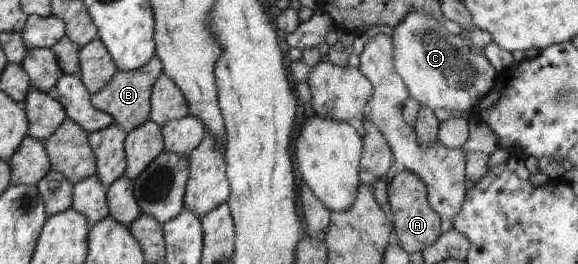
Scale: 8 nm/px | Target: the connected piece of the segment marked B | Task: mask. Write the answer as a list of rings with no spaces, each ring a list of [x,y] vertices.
[[[153,56],[153,59],[141,68],[117,71],[99,92],[90,95],[91,104],[97,110],[110,114],[114,118],[114,124],[128,133],[150,120],[152,86],[162,73],[161,61],[157,56]]]

